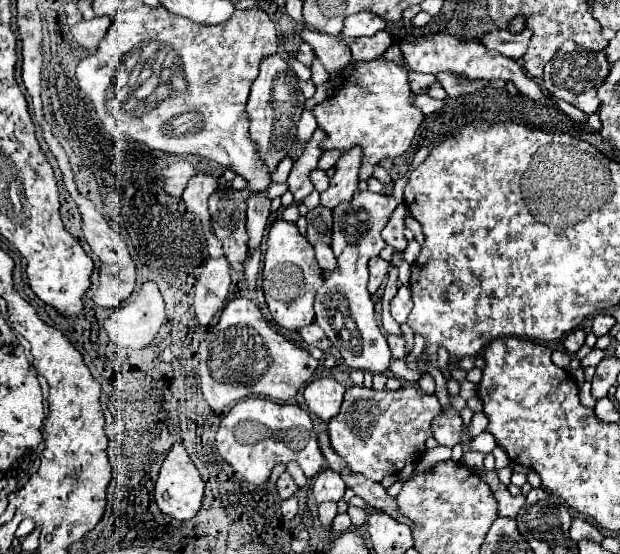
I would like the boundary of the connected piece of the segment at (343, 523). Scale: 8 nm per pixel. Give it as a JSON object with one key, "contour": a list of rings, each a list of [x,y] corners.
{"contour":[[[338,513],[336,517],[334,517],[334,523],[332,523],[332,529],[334,529],[334,535],[340,535],[340,533],[344,533],[344,531],[348,531],[350,529],[350,517],[348,517],[348,513]]]}

